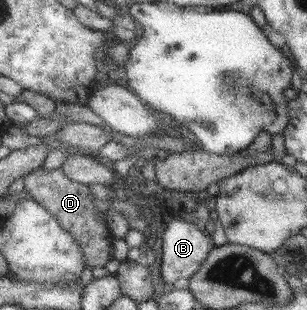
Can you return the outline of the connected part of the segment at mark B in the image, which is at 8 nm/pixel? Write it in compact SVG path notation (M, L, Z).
M185 217L175 218L167 224L162 235L162 241L160 275L167 285L173 285L179 278L189 279L214 248L211 236L205 236L195 224L192 224Z

